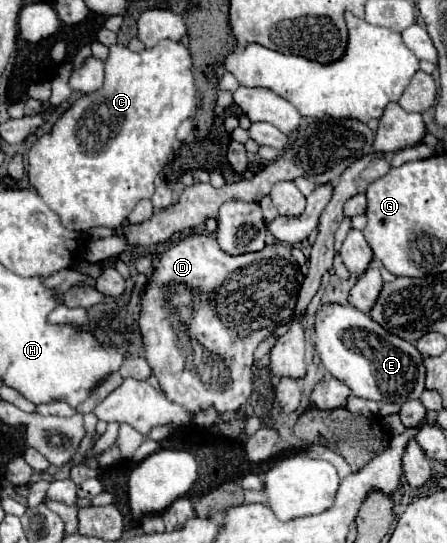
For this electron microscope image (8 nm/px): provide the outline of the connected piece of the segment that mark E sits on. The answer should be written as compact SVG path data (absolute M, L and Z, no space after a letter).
M327 303L323 305L315 315L315 349L321 359L321 365L341 383L345 383L355 397L371 399L371 401L389 401L403 405L405 401L419 399L425 391L425 367L421 353L411 345L409 341L395 337L387 333L379 323L375 323L371 317L361 313L355 307Z

